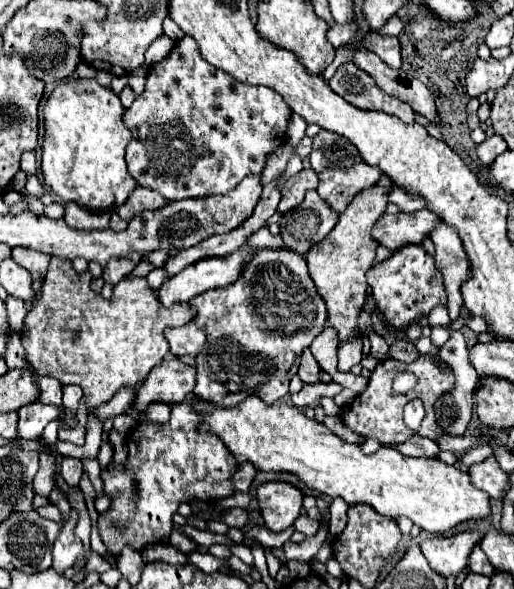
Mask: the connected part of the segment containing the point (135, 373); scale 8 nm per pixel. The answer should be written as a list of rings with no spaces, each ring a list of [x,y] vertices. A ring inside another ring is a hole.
[[[53,256],[41,286],[41,296],[25,316],[21,342],[25,360],[39,376],[51,376],[61,384],[79,384],[87,406],[97,408],[113,398],[121,386],[141,386],[151,368],[161,364],[167,356],[169,344],[163,330],[167,326],[193,322],[197,312],[189,304],[165,308],[145,278],[121,280],[113,286],[113,296],[103,300],[89,288],[89,282],[81,282],[91,278],[89,272],[75,272],[65,258]],[[61,280],[67,282],[61,284]],[[75,334],[79,334],[77,340]]]

